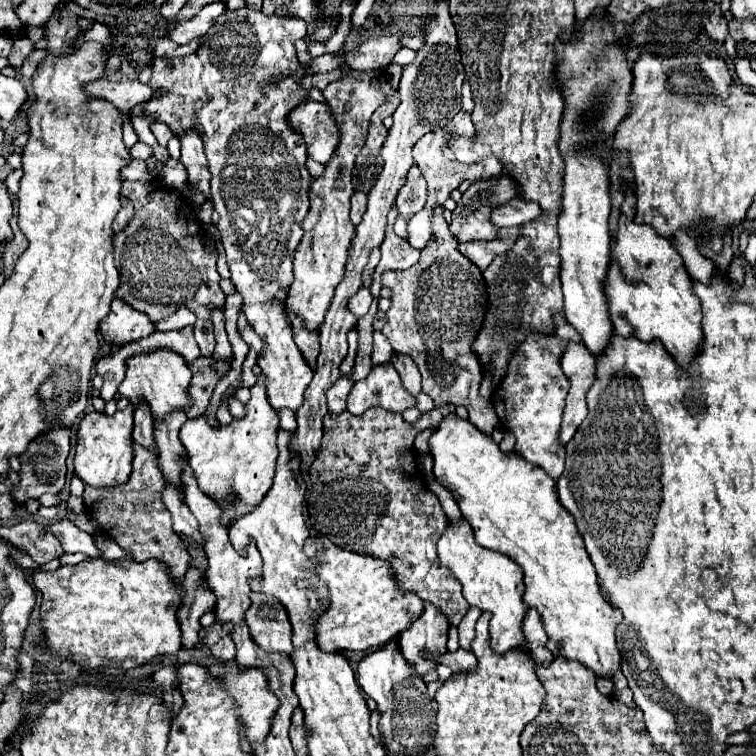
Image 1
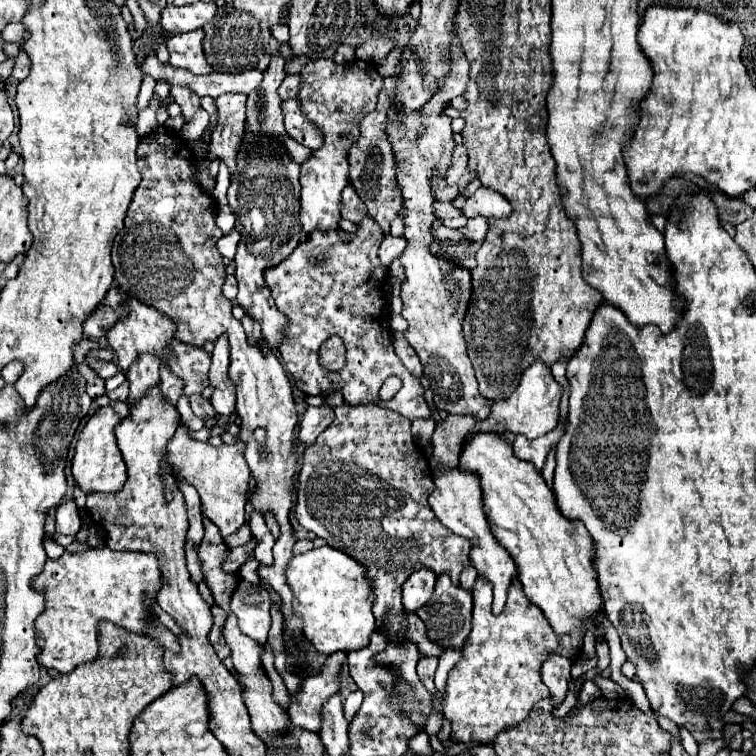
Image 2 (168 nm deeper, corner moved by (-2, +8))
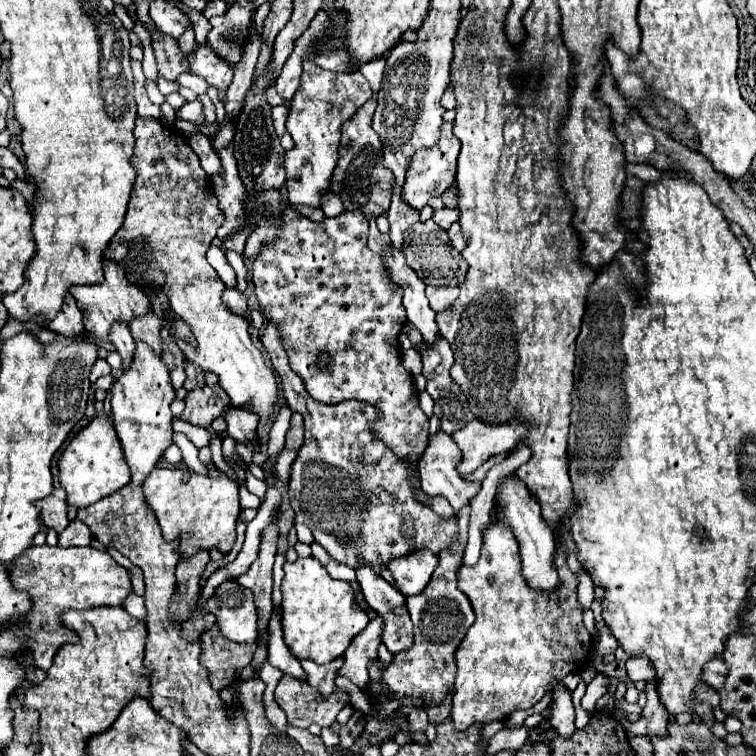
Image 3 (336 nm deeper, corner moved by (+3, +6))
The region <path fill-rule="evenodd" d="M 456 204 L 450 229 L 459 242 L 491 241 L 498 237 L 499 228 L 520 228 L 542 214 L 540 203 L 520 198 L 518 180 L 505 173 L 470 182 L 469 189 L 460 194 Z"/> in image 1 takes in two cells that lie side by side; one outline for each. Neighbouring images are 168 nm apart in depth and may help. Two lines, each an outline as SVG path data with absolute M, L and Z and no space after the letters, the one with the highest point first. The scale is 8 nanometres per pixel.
M499 174L486 179L470 182L469 189L460 194L452 212L450 229L459 242L471 242L475 240L491 241L498 237L499 227L491 223L491 215L500 206L506 206L512 199L520 198L518 180L509 174Z
M522 198L512 199L506 206L494 210L491 215L491 223L499 228L521 227L542 214L540 203Z

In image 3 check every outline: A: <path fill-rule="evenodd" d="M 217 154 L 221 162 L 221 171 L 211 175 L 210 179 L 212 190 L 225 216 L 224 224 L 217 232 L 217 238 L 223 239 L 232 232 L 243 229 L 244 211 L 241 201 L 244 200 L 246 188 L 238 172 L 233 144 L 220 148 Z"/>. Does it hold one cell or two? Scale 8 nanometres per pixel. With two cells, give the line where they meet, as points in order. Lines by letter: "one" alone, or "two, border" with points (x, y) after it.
A: one

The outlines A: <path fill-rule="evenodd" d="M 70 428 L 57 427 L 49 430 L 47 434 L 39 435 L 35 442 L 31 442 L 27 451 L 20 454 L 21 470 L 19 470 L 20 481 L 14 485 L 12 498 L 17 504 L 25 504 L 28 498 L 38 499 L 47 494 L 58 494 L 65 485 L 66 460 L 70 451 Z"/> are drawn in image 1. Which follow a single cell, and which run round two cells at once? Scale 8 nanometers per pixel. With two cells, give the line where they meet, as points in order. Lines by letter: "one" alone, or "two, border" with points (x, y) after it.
A: one

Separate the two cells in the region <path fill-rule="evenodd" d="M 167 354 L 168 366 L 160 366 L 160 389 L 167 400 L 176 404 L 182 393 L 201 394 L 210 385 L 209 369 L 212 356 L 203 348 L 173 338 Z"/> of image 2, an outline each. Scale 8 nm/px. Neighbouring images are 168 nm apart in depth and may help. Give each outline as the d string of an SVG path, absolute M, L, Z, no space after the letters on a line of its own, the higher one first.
M177 338L169 343L169 350L168 367L174 375L183 379L184 393L188 396L201 394L210 385L208 374L212 356L203 348L187 345Z
M161 364L160 366L160 389L167 400L172 404L176 404L181 394L184 393L185 383L183 379L174 375L168 366Z

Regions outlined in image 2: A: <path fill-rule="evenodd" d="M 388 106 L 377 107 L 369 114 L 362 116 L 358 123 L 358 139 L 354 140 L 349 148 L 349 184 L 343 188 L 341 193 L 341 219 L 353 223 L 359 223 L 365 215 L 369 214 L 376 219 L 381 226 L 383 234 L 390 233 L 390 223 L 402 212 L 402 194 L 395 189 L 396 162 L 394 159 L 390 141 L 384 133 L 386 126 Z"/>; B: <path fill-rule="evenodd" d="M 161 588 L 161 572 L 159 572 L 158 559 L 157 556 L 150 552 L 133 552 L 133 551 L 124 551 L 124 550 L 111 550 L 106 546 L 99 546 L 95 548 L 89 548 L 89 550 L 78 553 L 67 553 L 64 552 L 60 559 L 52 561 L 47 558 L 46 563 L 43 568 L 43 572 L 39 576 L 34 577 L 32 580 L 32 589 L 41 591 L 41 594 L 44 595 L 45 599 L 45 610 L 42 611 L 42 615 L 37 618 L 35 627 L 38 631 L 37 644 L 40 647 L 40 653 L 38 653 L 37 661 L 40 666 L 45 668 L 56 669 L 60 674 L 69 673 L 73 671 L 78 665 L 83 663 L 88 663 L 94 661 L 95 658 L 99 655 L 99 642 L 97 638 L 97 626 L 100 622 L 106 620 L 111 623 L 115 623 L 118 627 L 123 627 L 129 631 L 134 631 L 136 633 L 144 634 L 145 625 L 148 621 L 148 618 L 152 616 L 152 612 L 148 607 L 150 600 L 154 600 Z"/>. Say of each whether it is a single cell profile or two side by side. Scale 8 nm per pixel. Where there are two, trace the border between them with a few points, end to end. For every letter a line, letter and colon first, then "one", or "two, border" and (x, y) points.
A: two, border (349, 183), (359, 198), (368, 213)
B: one

